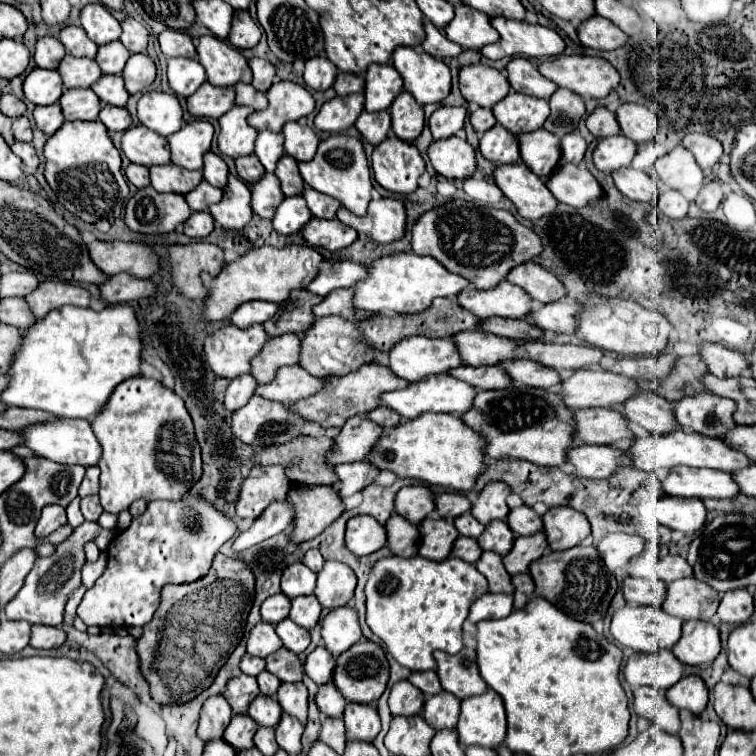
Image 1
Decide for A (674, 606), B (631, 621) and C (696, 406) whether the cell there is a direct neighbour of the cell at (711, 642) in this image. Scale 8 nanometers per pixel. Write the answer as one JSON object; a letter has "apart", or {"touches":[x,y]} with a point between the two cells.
{"A":{"touches":[699,620]},"B":{"touches":[676,642]},"C":"apart"}

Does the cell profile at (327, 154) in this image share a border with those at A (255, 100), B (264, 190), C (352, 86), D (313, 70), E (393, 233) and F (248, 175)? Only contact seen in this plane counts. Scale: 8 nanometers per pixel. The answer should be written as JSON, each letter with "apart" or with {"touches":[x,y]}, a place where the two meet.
{"A":"apart","B":"apart","C":"apart","D":"apart","E":{"touches":[354,213]},"F":"apart"}

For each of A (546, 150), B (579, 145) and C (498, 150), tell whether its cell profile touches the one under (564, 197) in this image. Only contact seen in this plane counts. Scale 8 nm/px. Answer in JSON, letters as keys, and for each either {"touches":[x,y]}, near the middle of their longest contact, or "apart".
{"A":{"touches":[553,171]},"B":{"touches":[570,162]},"C":"apart"}

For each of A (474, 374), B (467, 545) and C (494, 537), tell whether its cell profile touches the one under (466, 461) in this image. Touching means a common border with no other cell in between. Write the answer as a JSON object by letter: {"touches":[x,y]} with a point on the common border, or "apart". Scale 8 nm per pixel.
{"A":"apart","B":"apart","C":"apart"}

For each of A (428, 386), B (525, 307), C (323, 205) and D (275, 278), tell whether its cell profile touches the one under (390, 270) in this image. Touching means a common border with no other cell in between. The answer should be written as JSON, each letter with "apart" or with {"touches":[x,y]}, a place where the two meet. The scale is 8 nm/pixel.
{"A":"apart","B":{"touches":[462,290]},"C":"apart","D":"apart"}

